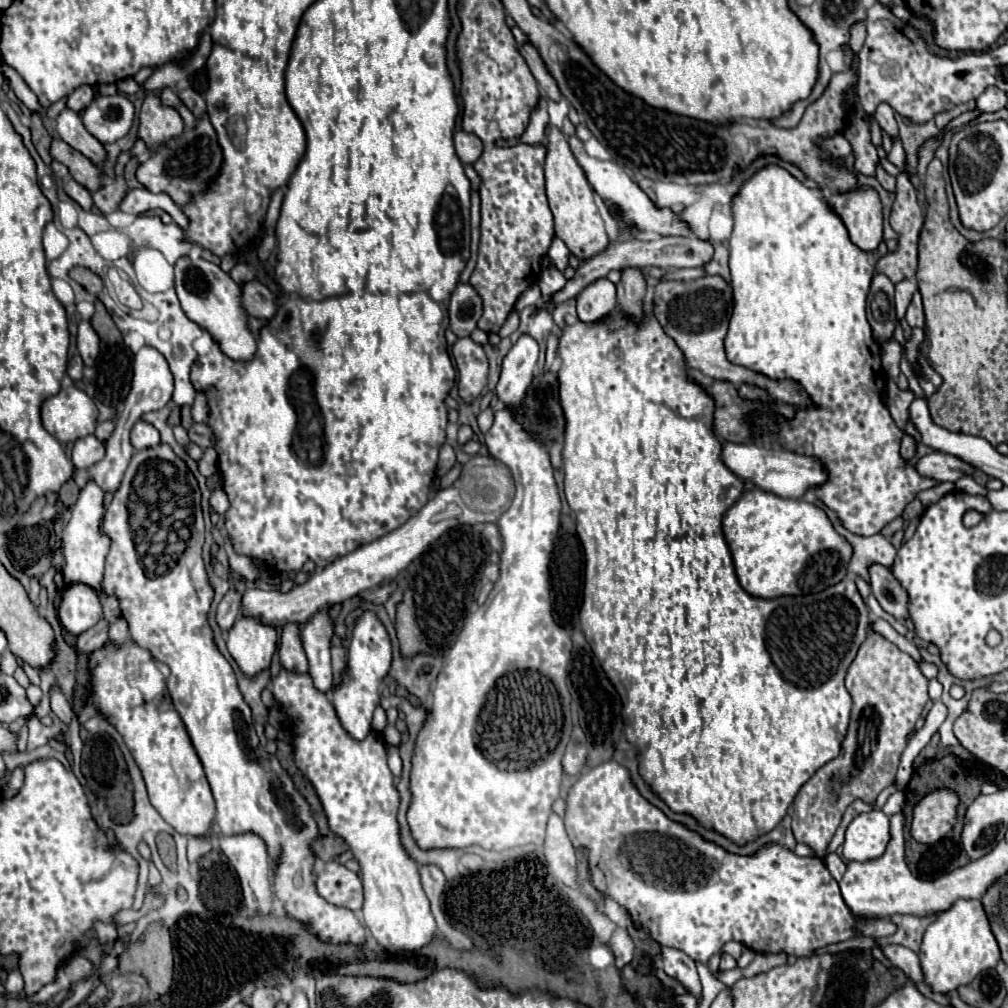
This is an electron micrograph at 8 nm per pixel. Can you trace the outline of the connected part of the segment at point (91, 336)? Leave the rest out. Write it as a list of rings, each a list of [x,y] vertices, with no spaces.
[[[81,322],[79,324],[77,348],[79,348],[79,354],[81,354],[83,362],[85,362],[85,366],[93,366],[95,364],[95,358],[99,354],[99,336],[91,328],[89,322]]]

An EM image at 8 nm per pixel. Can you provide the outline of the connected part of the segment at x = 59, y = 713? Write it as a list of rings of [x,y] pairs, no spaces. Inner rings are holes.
[[[55,684],[55,686],[49,690],[49,698],[51,698],[51,710],[53,710],[53,714],[55,714],[61,722],[69,724],[71,718],[73,718],[73,710],[71,710],[71,706],[69,706],[69,702],[67,702],[65,692],[59,688],[59,684]]]

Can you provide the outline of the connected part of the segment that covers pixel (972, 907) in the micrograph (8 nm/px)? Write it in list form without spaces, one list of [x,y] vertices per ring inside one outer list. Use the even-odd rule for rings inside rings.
[[[961,898],[961,900],[955,900],[951,908],[939,912],[935,922],[929,924],[923,936],[919,958],[921,958],[923,972],[927,974],[925,984],[941,994],[971,982],[971,978],[975,978],[975,974],[979,974],[981,970],[995,968],[997,962],[1001,960],[1001,952],[991,932],[989,918],[985,914],[981,900]]]

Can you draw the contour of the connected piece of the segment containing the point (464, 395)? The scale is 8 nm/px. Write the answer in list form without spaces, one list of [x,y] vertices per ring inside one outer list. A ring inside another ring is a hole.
[[[469,336],[457,338],[457,342],[451,346],[451,354],[459,374],[457,380],[459,398],[471,404],[487,384],[487,372],[489,372],[487,354],[483,346],[473,342]]]

